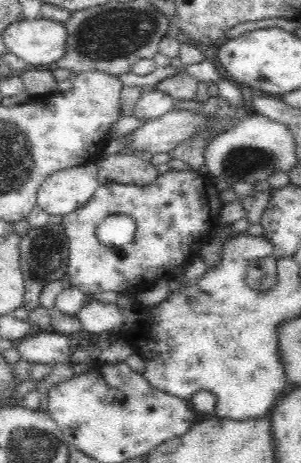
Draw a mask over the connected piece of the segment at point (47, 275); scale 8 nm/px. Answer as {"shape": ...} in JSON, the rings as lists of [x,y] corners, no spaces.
{"shape":[[[49,223],[44,227],[32,228],[25,236],[20,237],[19,263],[25,289],[22,306],[27,310],[40,306],[43,287],[51,281],[59,281],[67,277],[69,253],[70,240],[62,224]]]}

